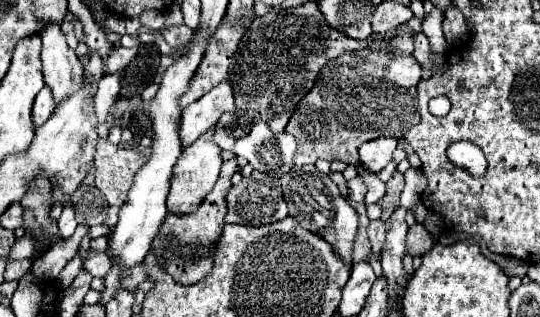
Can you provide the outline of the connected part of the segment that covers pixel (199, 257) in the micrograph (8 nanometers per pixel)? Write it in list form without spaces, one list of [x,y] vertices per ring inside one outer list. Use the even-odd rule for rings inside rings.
[[[237,159],[225,161],[213,191],[199,203],[199,207],[187,215],[167,213],[165,221],[159,227],[159,235],[151,243],[151,251],[157,255],[157,265],[165,269],[165,273],[169,273],[181,285],[193,285],[205,279],[205,275],[209,275],[209,271],[213,269],[217,241],[225,227],[227,193],[229,193],[231,177],[235,171],[237,171]]]

